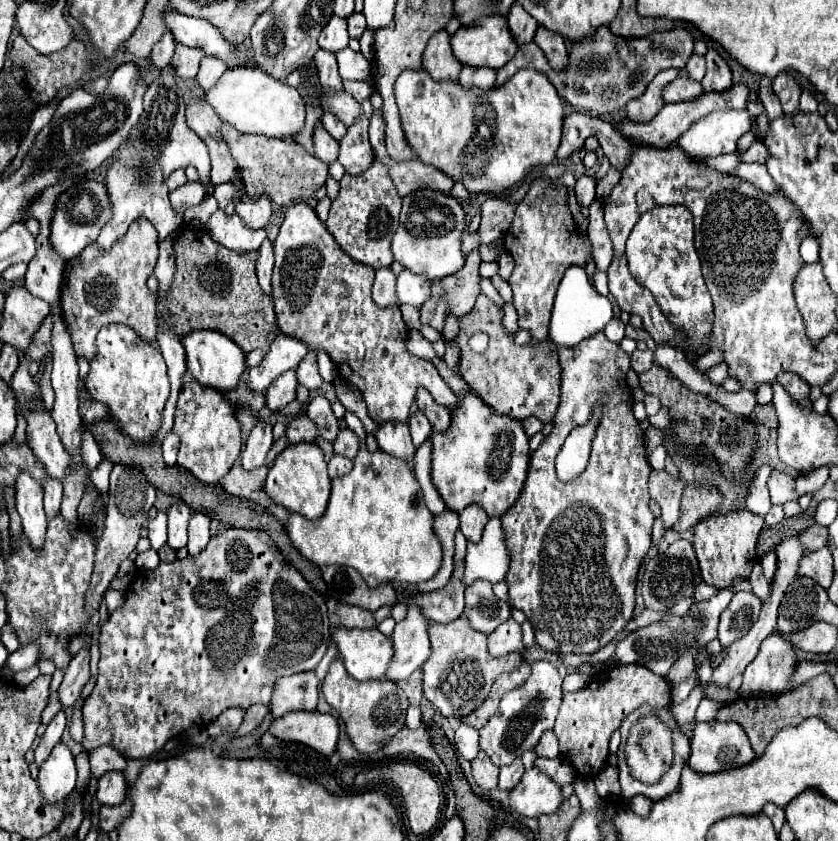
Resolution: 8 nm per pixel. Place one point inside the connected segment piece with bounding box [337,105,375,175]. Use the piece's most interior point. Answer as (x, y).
(356, 155)

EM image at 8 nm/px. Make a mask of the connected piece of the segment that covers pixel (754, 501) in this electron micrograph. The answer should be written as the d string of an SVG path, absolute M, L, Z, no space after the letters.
M763 465L757 475L755 475L755 481L753 485L749 487L749 497L747 497L747 509L751 513L757 513L761 517L767 515L771 503L769 503L769 489L767 489L767 479L769 475L773 473L773 467L771 465Z

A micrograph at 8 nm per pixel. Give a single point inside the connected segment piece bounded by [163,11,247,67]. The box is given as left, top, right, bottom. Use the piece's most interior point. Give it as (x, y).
(192, 32)

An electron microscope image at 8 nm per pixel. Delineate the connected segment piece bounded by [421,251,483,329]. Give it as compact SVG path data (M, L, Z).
M471 251L463 269L433 281L431 299L421 305L421 323L427 323L435 329L435 325L443 327L443 321L449 313L455 317L467 315L473 309L477 295L481 293L479 281L483 277L479 275L479 265L479 251Z

